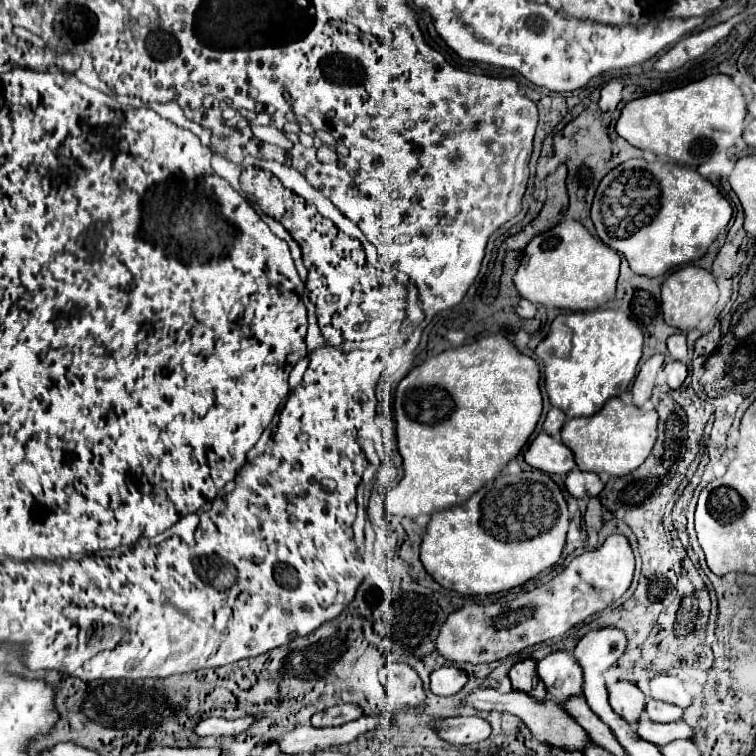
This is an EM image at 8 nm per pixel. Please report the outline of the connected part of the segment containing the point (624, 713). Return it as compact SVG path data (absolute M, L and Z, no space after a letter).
M618 681L608 687L610 691L610 705L612 709L628 723L638 723L646 697L644 693L630 681Z

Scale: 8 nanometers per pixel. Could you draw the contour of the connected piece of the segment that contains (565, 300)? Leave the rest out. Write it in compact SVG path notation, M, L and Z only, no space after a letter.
M564 219L528 243L524 267L518 267L514 283L518 293L532 303L570 311L592 311L614 297L618 269L620 255L614 249L594 239L582 223Z

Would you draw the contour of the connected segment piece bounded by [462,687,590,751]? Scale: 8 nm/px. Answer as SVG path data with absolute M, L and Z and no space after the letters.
M484 687L484 689L476 689L472 693L468 693L462 699L462 705L470 705L478 711L500 711L500 713L512 713L516 717L520 717L526 727L532 731L532 735L540 741L546 743L550 747L558 747L564 751L584 751L584 747L590 743L588 733L556 703L552 703L552 699L544 699L538 701L534 697L528 697L528 693L522 691L510 691L510 693L500 693L492 687Z

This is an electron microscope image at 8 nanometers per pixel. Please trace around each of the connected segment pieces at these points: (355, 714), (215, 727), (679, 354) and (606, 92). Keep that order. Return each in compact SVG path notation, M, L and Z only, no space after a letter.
M342 703L342 705L334 705L328 707L326 711L320 711L312 717L312 725L314 727L338 727L344 725L352 719L358 719L362 713L362 707L356 703Z
M210 717L210 719L200 721L198 727L194 727L194 733L200 737L206 737L206 735L238 735L238 733L246 731L248 725L252 725L252 723L254 723L252 717L244 717L244 719L236 719L236 721Z
M684 333L670 335L668 341L666 341L666 345L668 345L668 353L670 353L672 359L682 361L686 357L686 335Z
M612 79L602 87L598 105L602 111L614 111L618 107L620 99L622 99L622 83L618 79Z

